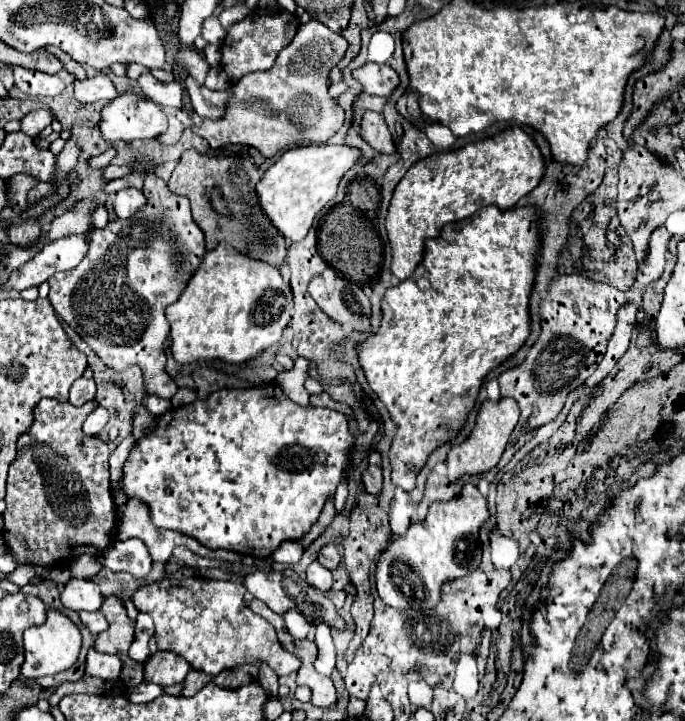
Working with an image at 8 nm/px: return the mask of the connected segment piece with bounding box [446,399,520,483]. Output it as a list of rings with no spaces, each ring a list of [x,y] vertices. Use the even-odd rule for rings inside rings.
[[[500,399],[498,403],[484,401],[480,407],[472,435],[462,445],[452,447],[452,451],[448,453],[448,461],[446,461],[448,479],[454,483],[454,481],[458,481],[460,475],[482,475],[482,473],[494,469],[504,453],[504,447],[506,447],[518,419],[520,419],[520,407],[518,407],[518,403],[514,403],[514,399]]]

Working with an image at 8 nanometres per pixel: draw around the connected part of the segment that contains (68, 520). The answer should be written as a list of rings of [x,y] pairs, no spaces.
[[[42,399],[30,431],[18,439],[18,459],[8,471],[2,533],[14,563],[60,567],[82,553],[98,557],[112,543],[116,505],[110,493],[110,451],[98,437],[82,433],[82,423],[94,409],[96,401],[74,407]]]

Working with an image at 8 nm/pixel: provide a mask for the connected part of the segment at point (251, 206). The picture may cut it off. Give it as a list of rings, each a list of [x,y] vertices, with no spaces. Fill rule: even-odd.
[[[188,149],[180,163],[176,165],[168,189],[174,195],[184,195],[192,203],[192,215],[198,227],[206,235],[206,249],[212,251],[220,241],[230,243],[236,247],[238,253],[266,261],[268,265],[280,269],[280,265],[286,261],[286,239],[274,229],[266,213],[260,209],[258,195],[256,195],[256,183],[262,179],[258,167],[248,159],[236,159],[236,157],[208,157],[200,155],[194,149]],[[214,189],[220,189],[224,193],[224,199],[230,207],[230,215],[220,215],[212,209],[210,195]]]

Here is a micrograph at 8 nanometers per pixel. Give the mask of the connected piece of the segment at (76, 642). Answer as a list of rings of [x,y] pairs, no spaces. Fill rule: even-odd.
[[[48,609],[48,617],[46,623],[40,627],[30,627],[24,631],[24,655],[26,661],[22,665],[22,677],[24,679],[38,679],[44,675],[56,675],[60,671],[70,669],[80,653],[80,631],[78,627],[62,613]]]

